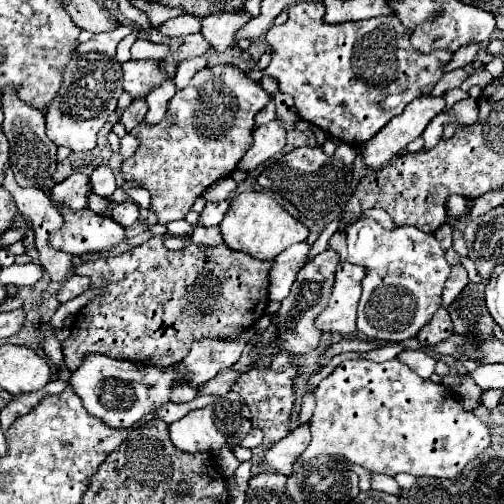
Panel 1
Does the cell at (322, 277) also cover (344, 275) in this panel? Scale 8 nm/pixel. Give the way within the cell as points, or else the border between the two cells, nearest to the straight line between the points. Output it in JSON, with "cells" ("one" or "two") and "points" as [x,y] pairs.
{"cells":"two","points":[[324,333],[315,322],[319,314],[328,306],[332,285],[335,283],[335,270],[341,260]]}

